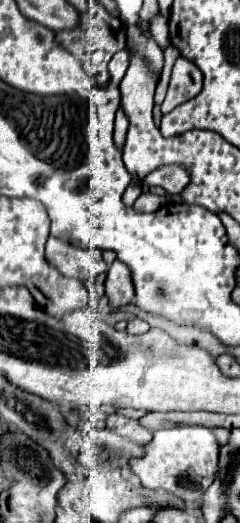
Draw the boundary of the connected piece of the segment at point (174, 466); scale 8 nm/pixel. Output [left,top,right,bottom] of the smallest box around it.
[130,424,220,502]

